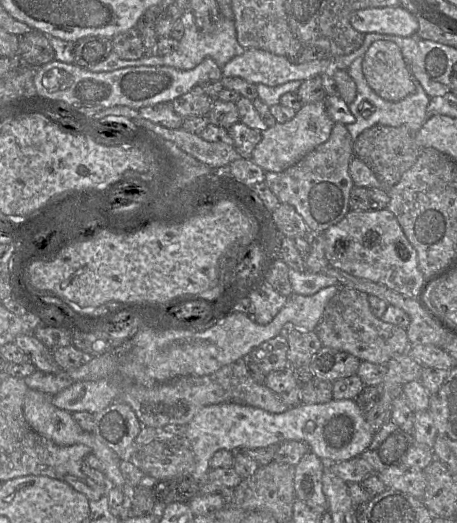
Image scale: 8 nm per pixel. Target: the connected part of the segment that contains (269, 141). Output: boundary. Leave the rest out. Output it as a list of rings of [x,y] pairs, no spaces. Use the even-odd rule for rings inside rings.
[[[324,102],[303,105],[288,122],[276,123],[261,133],[261,141],[254,148],[251,161],[265,172],[283,172],[330,137],[334,122],[328,116]]]

